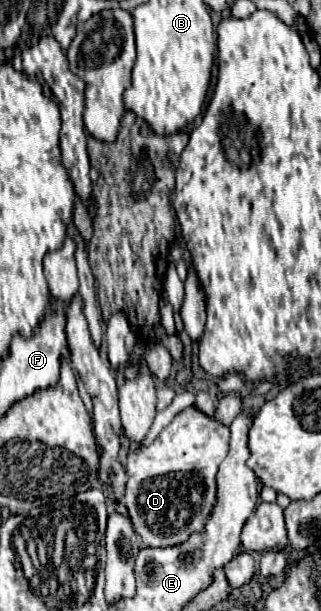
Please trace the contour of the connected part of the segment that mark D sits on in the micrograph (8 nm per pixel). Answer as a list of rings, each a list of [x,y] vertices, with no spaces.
[[[191,406],[191,408],[185,408],[181,414],[177,414],[173,418],[173,422],[169,426],[165,426],[149,446],[141,448],[139,452],[135,452],[135,448],[137,448],[137,444],[131,444],[129,456],[127,456],[129,468],[125,466],[125,470],[127,470],[129,478],[127,478],[127,486],[125,486],[123,504],[129,510],[131,524],[133,524],[135,532],[139,534],[141,542],[145,546],[153,546],[153,548],[175,546],[175,544],[185,542],[189,538],[189,534],[201,532],[205,526],[205,520],[209,518],[213,504],[215,504],[215,490],[217,490],[215,474],[229,450],[229,428],[215,422],[213,418],[205,416],[195,406]]]

